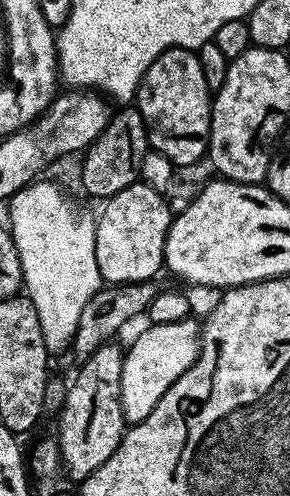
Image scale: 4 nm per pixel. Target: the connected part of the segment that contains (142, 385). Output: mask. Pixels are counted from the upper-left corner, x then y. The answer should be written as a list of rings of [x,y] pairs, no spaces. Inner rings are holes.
[[[189,317],[174,323],[154,323],[145,326],[145,331],[124,351],[124,364],[120,374],[120,404],[125,424],[141,423],[162,401],[166,389],[194,365],[200,352],[199,322]]]

